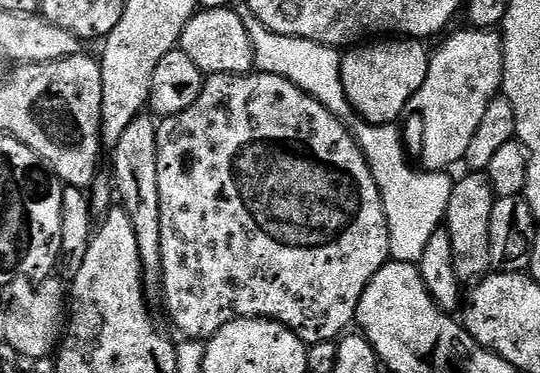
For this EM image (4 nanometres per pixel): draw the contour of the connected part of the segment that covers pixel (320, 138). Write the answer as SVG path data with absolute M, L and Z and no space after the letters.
M251 72L246 74L213 74L205 77L204 87L198 100L194 100L194 104L190 104L190 108L186 108L186 112L178 112L174 116L163 119L156 127L156 135L158 136L158 200L160 201L160 219L162 220L162 270L164 272L162 302L168 305L168 314L172 317L173 324L184 333L183 337L188 340L207 340L214 337L222 327L230 324L236 318L270 318L273 322L280 322L289 330L294 330L308 346L323 342L336 342L355 323L358 304L362 300L362 292L366 292L370 280L374 280L376 273L389 262L392 256L390 232L388 231L382 196L378 192L378 184L370 172L370 164L361 152L360 145L356 142L352 131L341 124L318 100L314 100L314 96L302 92L302 88L298 88L290 80L273 74Z

